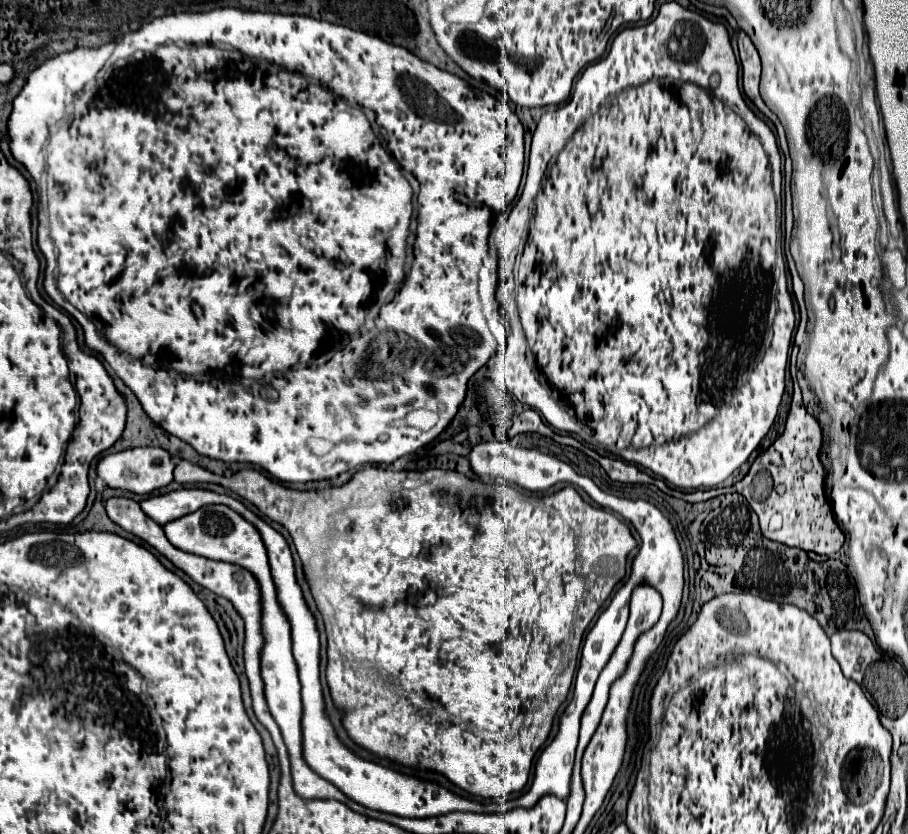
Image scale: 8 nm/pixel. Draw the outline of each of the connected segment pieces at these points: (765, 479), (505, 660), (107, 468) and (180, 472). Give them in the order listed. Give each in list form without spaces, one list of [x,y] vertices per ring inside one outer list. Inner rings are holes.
[[[738,32],[738,52],[740,52],[740,64],[742,64],[742,80],[744,80],[744,92],[746,96],[752,100],[764,116],[768,116],[777,130],[779,148],[784,156],[784,217],[785,217],[785,237],[784,237],[784,253],[789,272],[792,277],[792,291],[798,303],[801,320],[796,330],[794,337],[794,346],[792,346],[789,370],[793,380],[793,394],[792,406],[788,412],[788,420],[786,420],[786,430],[784,434],[766,450],[760,454],[760,460],[756,458],[750,472],[740,480],[740,484],[736,484],[738,492],[744,494],[744,498],[748,500],[748,504],[752,506],[752,510],[758,514],[760,518],[760,528],[762,534],[774,542],[782,542],[786,546],[796,546],[802,548],[806,552],[816,552],[822,556],[832,556],[836,554],[846,536],[842,532],[842,528],[836,524],[834,514],[832,514],[832,506],[826,498],[826,470],[822,466],[820,460],[820,450],[822,450],[822,428],[818,424],[816,418],[812,418],[804,404],[802,404],[802,392],[797,382],[797,368],[796,360],[799,352],[799,345],[803,343],[807,336],[806,326],[808,323],[808,313],[804,301],[804,284],[799,276],[795,262],[790,254],[790,241],[792,229],[794,226],[792,193],[791,193],[791,177],[792,177],[792,160],[789,154],[788,142],[784,127],[780,120],[768,110],[768,107],[761,98],[759,84],[760,84],[760,56],[754,48],[754,44],[750,42],[750,38],[746,36],[746,32]]]
[[[372,466],[354,474],[350,484],[330,490],[326,488],[308,492],[284,488],[278,482],[266,478],[258,470],[240,470],[230,478],[218,478],[218,484],[246,498],[262,514],[266,514],[274,522],[280,522],[290,532],[296,550],[302,558],[314,600],[326,624],[328,634],[326,680],[330,684],[334,702],[346,710],[344,726],[348,734],[360,746],[406,766],[436,770],[462,790],[483,799],[506,800],[510,792],[518,792],[526,786],[532,758],[538,752],[538,748],[546,742],[556,710],[568,696],[582,636],[592,618],[596,616],[596,612],[600,610],[600,606],[610,596],[612,588],[626,574],[626,556],[636,546],[636,540],[632,538],[630,528],[622,520],[618,520],[614,514],[602,508],[586,504],[571,485],[552,496],[538,498],[526,496],[508,484],[482,484],[468,480],[458,472],[444,472],[436,468],[424,472],[396,472]],[[400,690],[404,691],[404,698],[398,694]]]
[[[144,446],[144,448],[122,450],[122,452],[100,458],[100,462],[96,464],[96,474],[110,488],[128,490],[134,494],[150,494],[152,490],[158,490],[172,482],[172,468],[174,468],[172,456],[166,450],[154,448],[154,446]]]
[[[180,460],[174,468],[174,480],[180,482],[180,484],[196,484],[196,482],[208,482],[208,470],[192,464],[192,462],[186,462],[186,460]]]

